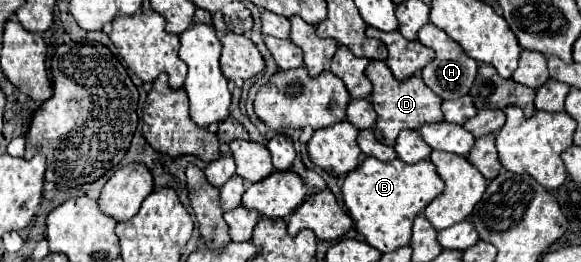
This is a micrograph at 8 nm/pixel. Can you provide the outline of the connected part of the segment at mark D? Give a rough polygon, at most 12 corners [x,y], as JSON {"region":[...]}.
{"region":[[370,61],[374,129],[394,145],[402,129],[444,119],[442,99],[420,77],[398,81]]}

